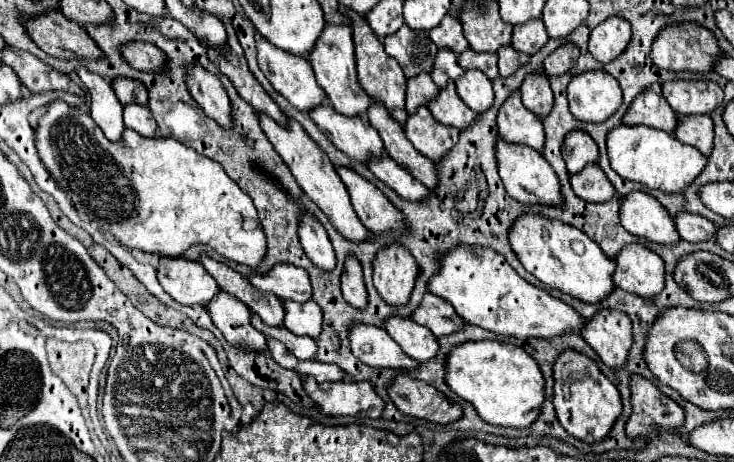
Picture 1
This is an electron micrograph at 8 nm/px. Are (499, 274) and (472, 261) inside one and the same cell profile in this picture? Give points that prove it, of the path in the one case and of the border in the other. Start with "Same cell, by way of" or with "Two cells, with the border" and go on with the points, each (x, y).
Same cell, by way of (495, 280)

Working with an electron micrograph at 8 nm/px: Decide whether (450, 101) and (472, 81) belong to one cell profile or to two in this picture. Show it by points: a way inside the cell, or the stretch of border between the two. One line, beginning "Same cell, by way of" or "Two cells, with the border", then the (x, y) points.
Two cells, with the border (454, 82), (456, 92), (460, 95), (462, 102), (479, 115)

